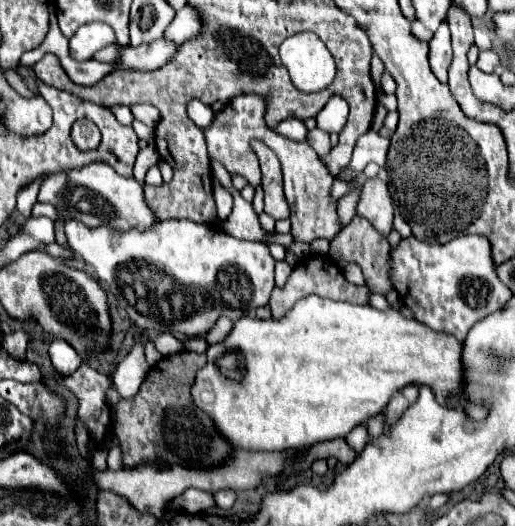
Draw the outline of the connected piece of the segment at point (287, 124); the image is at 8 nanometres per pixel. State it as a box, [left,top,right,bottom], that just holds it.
[275,120,309,140]

